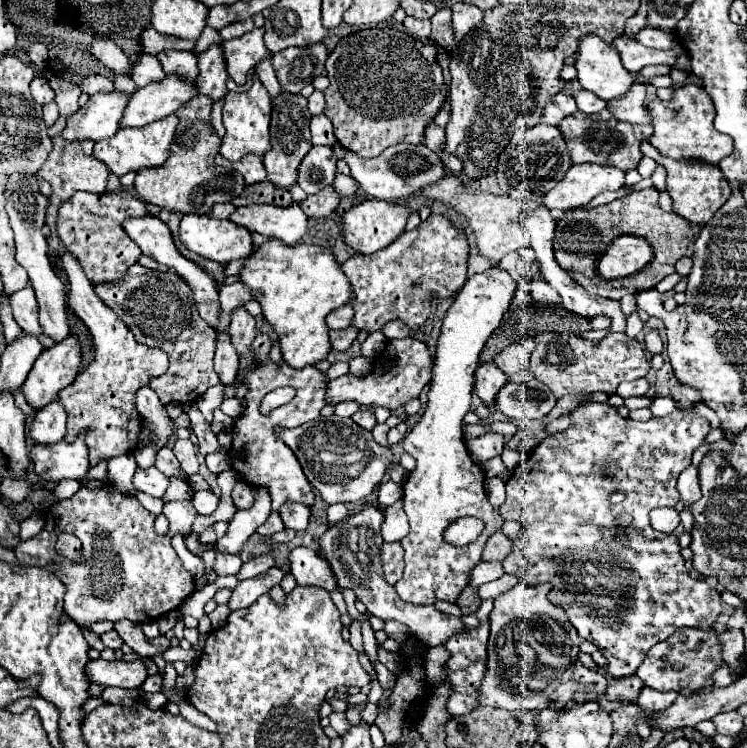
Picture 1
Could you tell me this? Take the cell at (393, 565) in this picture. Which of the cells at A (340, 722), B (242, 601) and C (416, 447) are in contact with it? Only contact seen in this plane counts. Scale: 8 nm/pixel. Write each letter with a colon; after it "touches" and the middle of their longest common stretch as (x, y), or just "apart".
A: apart
B: apart
C: touches (403, 561)

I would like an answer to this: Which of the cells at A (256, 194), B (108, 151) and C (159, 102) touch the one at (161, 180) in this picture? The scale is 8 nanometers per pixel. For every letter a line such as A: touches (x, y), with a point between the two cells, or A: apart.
A: touches (240, 194)
B: touches (168, 148)
C: touches (186, 101)

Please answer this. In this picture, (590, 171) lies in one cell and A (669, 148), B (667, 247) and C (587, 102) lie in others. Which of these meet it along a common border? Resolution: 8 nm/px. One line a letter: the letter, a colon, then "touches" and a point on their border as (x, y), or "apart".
A: apart
B: touches (572, 209)
C: apart

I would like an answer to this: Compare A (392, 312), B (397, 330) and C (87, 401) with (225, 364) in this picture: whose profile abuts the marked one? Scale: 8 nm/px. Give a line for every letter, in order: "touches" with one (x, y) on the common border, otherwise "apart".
A: apart
B: apart
C: apart

